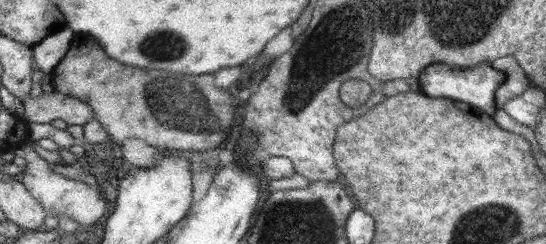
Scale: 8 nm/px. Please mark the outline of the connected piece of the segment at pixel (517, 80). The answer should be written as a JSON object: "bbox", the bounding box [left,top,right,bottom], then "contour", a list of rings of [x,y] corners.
{"bbox":[491,56,530,109],"contour":[[[513,56],[497,59],[491,65],[506,75],[505,81],[498,87],[497,91],[497,106],[498,109],[503,109],[503,105],[506,105],[509,99],[517,95],[521,96],[529,88],[530,83],[524,70],[517,64]]]}

